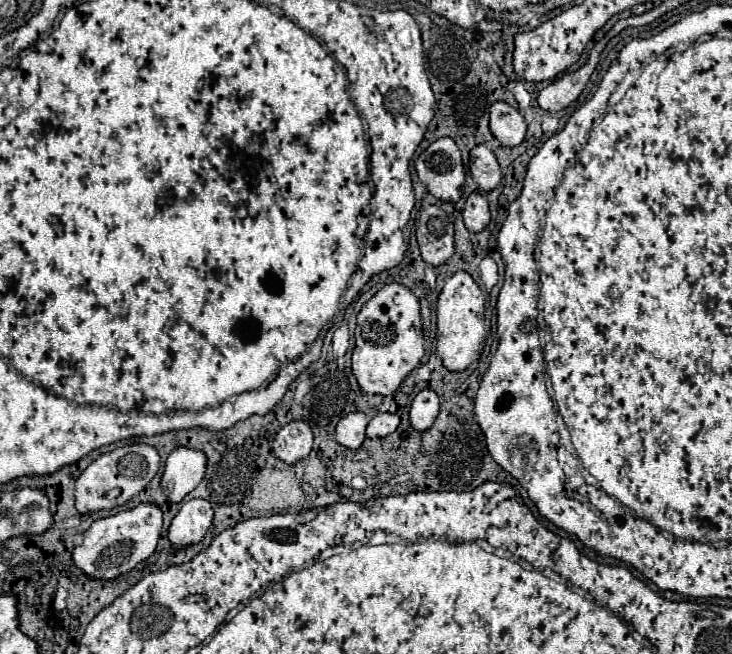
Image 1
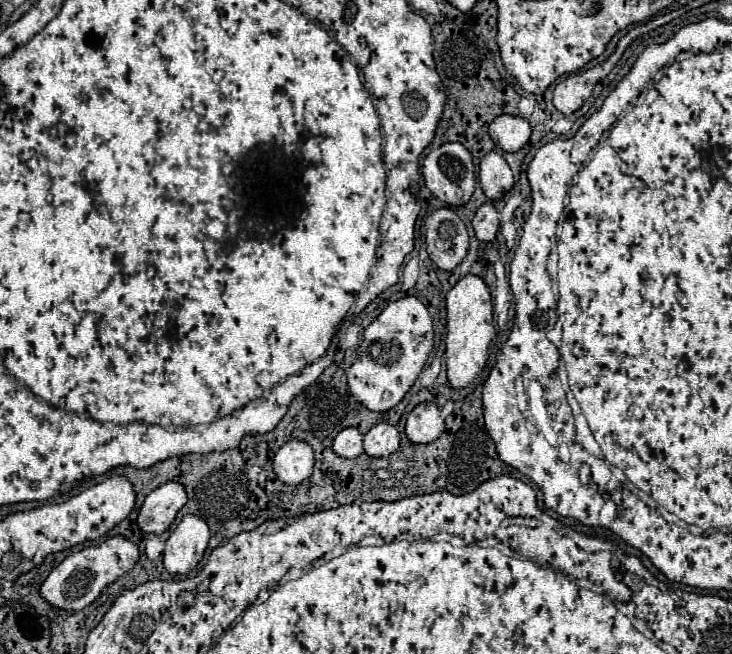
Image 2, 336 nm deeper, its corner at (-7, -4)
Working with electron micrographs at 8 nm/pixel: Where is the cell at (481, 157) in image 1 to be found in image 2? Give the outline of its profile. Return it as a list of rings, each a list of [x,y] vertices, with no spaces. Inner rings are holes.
[[[490,151],[480,161],[480,185],[488,199],[502,199],[514,185],[512,171],[498,151]]]

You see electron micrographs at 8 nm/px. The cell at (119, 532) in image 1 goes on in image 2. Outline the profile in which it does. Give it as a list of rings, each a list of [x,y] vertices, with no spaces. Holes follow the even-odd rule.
[[[116,535],[116,537],[108,537],[104,543],[100,545],[92,545],[92,547],[84,547],[82,551],[70,553],[50,575],[48,579],[42,583],[42,597],[60,609],[66,611],[78,611],[84,609],[86,605],[90,605],[96,597],[100,597],[100,593],[112,585],[116,581],[116,577],[124,575],[126,571],[130,571],[134,567],[134,563],[140,557],[140,549],[138,545],[134,545],[130,539]]]

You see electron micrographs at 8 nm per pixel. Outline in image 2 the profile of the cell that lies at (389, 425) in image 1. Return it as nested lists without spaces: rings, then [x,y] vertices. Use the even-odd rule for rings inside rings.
[[[378,423],[364,435],[364,451],[370,457],[384,457],[398,449],[400,433],[390,423]]]

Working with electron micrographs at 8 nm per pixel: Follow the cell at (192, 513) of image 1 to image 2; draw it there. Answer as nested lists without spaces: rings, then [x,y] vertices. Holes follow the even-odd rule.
[[[186,515],[166,541],[164,567],[174,575],[184,575],[194,569],[210,541],[210,529],[204,519],[196,515]]]

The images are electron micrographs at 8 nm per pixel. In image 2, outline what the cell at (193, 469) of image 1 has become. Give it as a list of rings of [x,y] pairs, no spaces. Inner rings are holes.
[[[168,481],[160,487],[156,487],[144,501],[140,515],[138,515],[138,527],[144,533],[164,533],[176,519],[178,511],[188,501],[188,495],[184,491],[182,483]]]

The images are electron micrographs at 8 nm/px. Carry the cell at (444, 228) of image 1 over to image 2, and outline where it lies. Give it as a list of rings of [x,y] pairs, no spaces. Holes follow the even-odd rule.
[[[436,209],[426,219],[426,245],[432,263],[444,271],[452,271],[468,251],[466,225],[452,209]]]

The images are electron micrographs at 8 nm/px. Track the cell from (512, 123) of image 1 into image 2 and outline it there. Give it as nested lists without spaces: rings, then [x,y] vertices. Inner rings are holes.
[[[500,115],[500,117],[496,117],[490,123],[488,133],[490,133],[492,141],[500,149],[504,149],[508,153],[514,153],[514,151],[520,151],[528,143],[528,139],[530,139],[530,125],[522,117]]]

